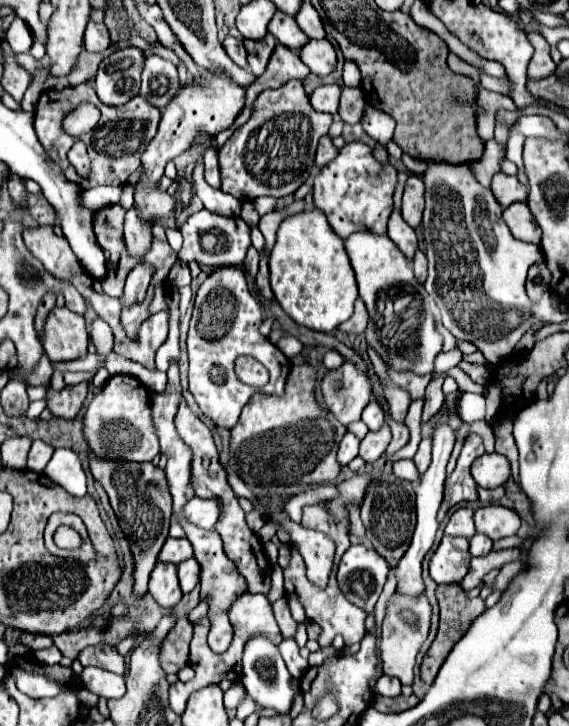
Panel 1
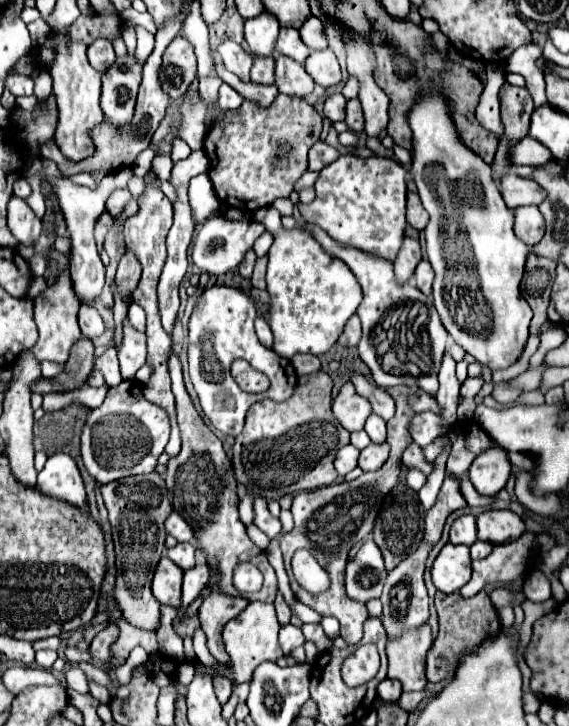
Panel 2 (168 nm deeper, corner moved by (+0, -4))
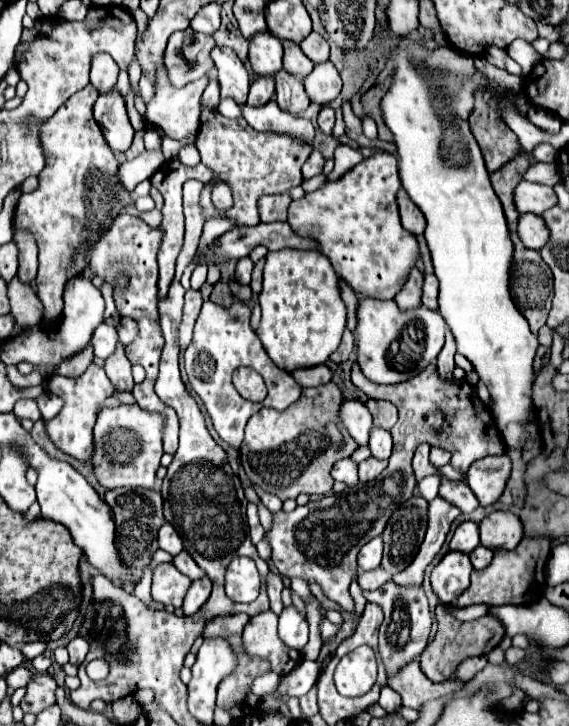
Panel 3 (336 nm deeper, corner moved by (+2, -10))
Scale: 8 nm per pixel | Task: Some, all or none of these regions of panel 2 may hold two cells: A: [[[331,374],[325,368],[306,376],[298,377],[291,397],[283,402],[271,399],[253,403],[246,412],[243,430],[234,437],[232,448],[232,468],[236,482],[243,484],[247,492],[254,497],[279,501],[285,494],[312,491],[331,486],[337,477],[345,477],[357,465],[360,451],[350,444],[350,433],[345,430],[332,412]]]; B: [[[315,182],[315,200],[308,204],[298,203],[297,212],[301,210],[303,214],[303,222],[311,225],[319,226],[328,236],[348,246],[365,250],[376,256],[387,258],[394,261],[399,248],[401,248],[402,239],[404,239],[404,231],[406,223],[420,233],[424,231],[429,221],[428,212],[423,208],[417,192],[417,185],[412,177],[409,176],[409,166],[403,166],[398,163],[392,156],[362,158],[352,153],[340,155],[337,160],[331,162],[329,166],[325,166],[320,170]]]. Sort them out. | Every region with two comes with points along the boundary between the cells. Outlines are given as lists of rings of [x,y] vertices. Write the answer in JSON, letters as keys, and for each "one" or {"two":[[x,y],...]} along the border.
{"A":{"two":[[349,443],[343,445],[335,453],[333,464],[338,475]]},"B":{"two":[[408,175],[405,179],[406,222]]}}

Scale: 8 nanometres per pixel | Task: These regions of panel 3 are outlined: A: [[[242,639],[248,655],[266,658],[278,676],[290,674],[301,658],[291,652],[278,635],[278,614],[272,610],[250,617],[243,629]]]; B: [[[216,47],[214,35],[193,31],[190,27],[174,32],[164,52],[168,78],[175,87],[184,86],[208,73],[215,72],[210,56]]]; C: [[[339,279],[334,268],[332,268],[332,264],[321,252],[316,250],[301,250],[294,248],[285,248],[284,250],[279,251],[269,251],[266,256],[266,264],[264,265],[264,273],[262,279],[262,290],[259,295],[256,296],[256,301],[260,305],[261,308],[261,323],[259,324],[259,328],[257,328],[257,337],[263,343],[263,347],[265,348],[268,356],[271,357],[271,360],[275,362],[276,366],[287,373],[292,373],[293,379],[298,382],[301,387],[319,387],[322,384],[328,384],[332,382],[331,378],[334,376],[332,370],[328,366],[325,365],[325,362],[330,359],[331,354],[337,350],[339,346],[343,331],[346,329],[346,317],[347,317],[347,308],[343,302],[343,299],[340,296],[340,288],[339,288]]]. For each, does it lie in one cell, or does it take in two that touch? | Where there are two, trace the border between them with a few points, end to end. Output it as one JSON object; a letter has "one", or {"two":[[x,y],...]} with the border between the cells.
{"A":"one","B":"one","C":{"two":[[324,364],[320,363],[291,372]]}}

